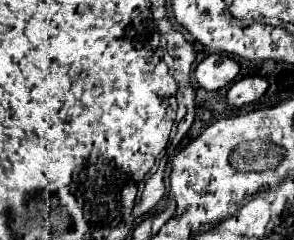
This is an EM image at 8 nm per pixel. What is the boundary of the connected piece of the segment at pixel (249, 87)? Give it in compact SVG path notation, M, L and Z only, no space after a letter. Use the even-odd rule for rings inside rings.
M249 75L239 79L227 93L229 105L245 105L251 101L257 101L259 97L265 95L269 89L269 81L263 75Z

